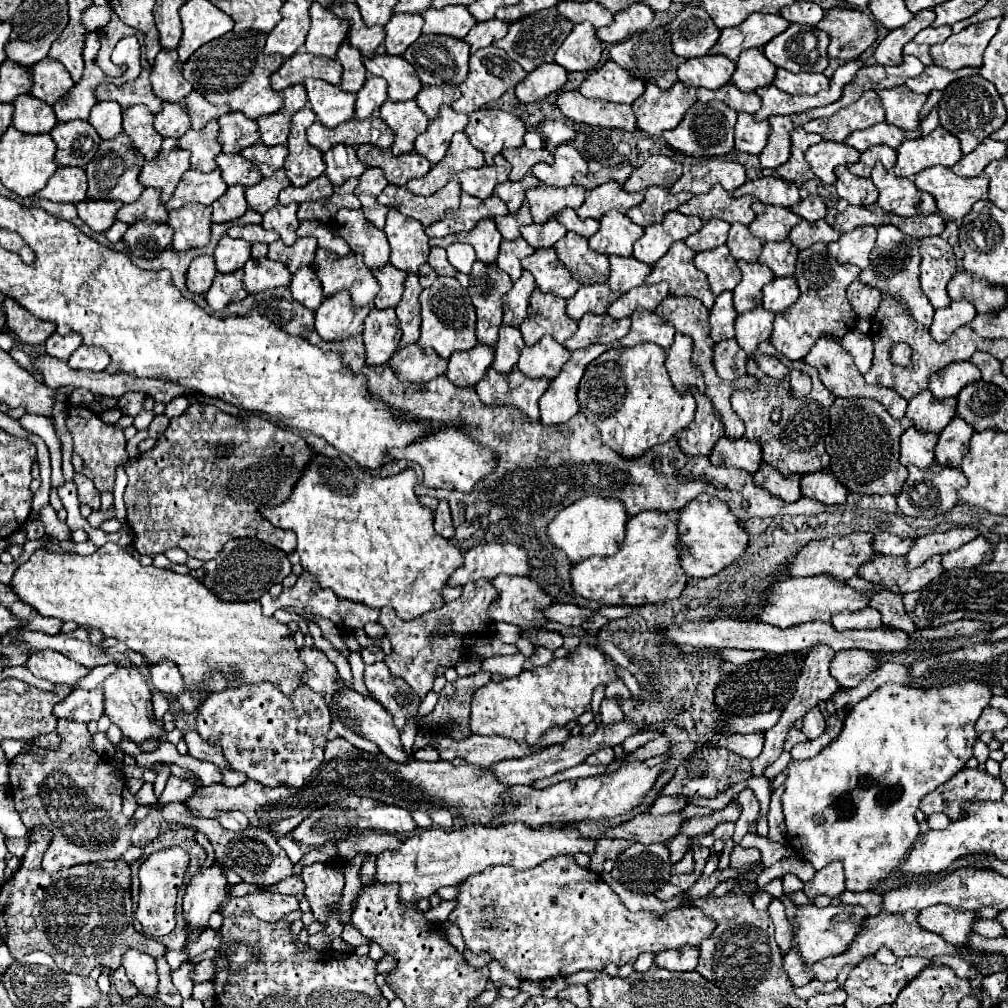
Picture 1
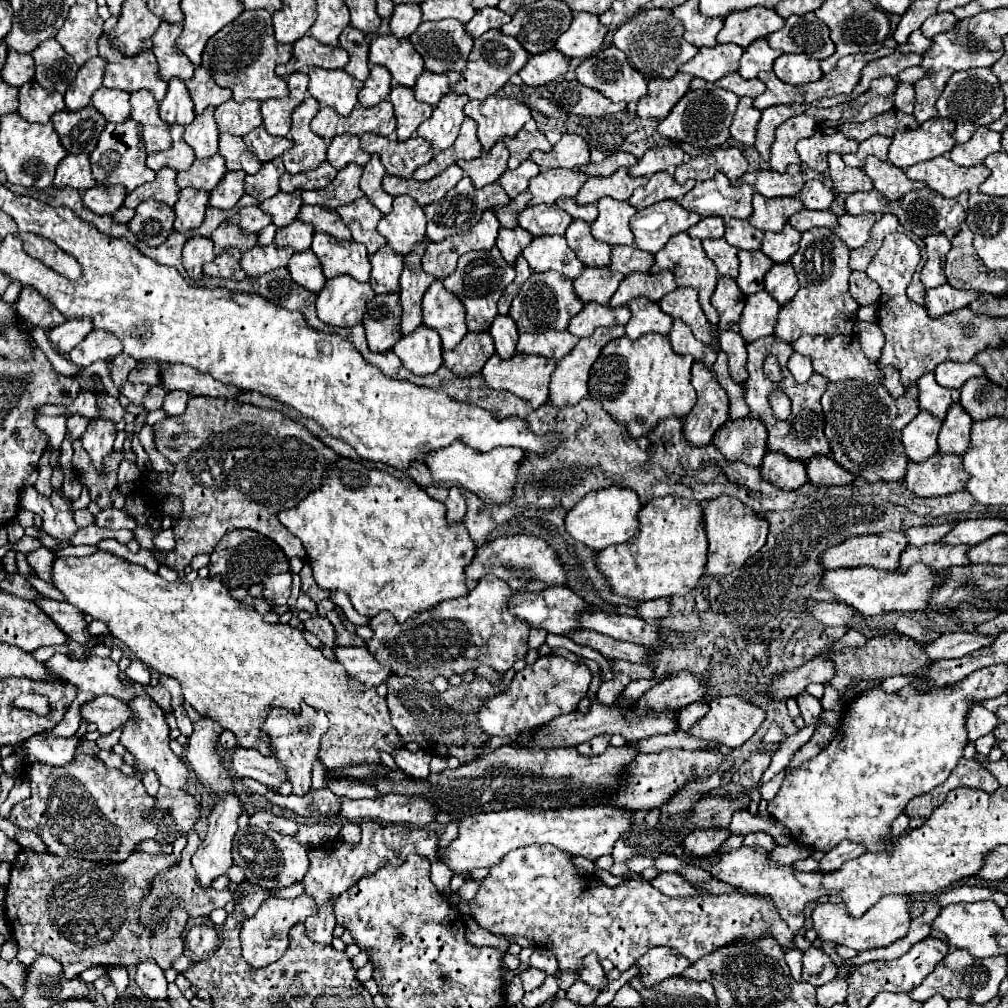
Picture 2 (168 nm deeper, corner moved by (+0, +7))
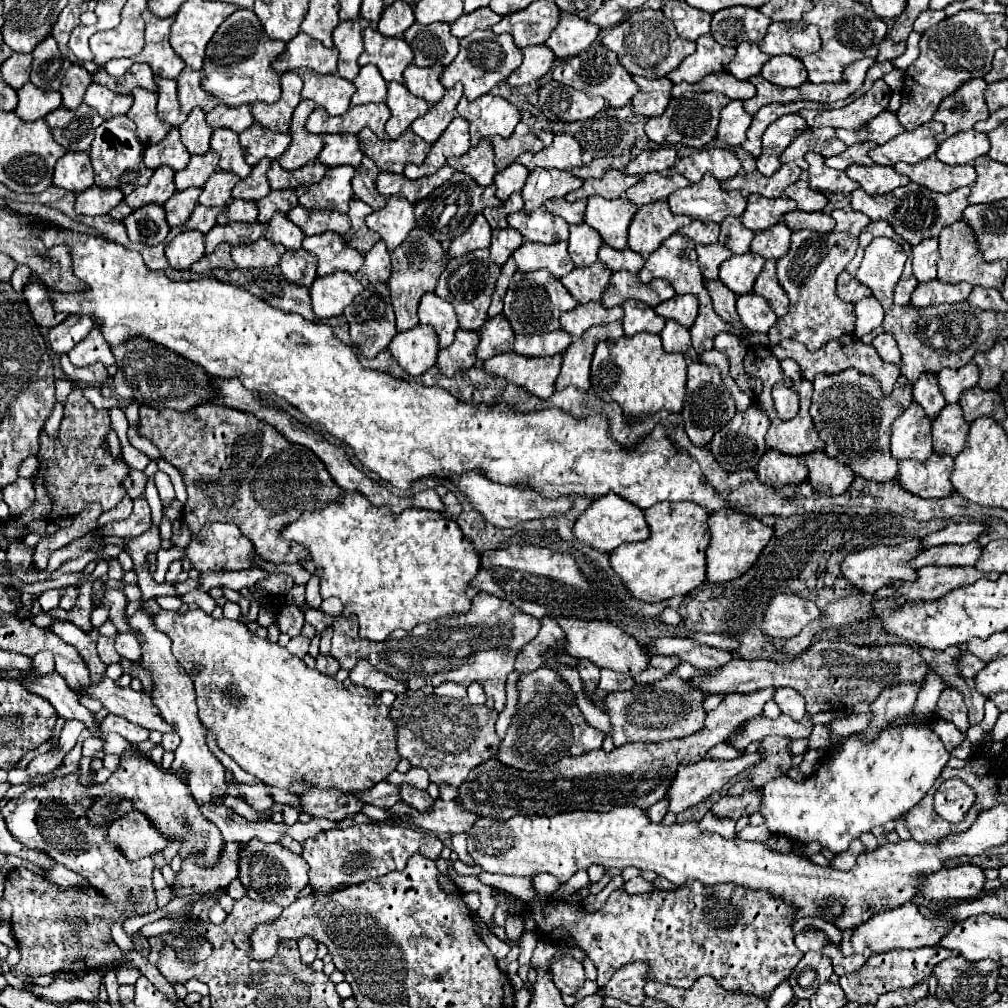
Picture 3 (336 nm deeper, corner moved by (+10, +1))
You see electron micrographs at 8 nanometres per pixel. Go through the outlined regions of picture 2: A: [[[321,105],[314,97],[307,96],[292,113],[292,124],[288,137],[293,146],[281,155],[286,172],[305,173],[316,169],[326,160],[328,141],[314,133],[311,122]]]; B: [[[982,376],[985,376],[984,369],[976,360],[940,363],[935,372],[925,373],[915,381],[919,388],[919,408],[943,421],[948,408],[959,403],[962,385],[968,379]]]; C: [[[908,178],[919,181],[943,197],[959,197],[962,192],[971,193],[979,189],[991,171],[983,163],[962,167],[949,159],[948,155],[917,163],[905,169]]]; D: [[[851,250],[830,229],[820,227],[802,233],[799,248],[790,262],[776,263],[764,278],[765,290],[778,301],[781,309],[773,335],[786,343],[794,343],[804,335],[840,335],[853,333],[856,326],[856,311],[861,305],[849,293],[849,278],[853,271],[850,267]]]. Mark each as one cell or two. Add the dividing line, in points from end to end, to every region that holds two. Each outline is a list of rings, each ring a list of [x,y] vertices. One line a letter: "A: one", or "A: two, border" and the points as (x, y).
A: one
B: two, border (935, 372), (934, 378), (940, 384), (949, 388), (959, 389)
C: one
D: two, border (789, 262), (795, 273), (798, 288), (793, 297), (781, 306)

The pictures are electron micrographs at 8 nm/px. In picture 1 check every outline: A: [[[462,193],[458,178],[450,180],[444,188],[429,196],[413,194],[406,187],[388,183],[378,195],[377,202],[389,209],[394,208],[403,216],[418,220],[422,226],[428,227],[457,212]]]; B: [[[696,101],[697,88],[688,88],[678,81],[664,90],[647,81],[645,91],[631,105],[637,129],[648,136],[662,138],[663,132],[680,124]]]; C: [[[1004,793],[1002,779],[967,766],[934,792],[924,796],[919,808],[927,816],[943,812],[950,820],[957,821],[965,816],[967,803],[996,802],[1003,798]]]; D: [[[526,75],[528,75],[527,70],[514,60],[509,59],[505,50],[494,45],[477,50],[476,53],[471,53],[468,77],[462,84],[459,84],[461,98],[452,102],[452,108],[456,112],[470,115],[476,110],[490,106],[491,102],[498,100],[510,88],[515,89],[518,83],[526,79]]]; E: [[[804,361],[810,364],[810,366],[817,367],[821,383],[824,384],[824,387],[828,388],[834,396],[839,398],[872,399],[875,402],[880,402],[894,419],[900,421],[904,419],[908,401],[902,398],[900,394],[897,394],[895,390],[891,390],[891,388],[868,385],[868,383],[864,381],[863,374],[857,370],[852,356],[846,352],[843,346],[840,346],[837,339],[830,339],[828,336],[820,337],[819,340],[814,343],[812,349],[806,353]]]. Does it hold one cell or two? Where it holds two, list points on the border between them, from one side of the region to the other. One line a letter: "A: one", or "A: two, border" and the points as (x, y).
A: one
B: one
C: one
D: one
E: one

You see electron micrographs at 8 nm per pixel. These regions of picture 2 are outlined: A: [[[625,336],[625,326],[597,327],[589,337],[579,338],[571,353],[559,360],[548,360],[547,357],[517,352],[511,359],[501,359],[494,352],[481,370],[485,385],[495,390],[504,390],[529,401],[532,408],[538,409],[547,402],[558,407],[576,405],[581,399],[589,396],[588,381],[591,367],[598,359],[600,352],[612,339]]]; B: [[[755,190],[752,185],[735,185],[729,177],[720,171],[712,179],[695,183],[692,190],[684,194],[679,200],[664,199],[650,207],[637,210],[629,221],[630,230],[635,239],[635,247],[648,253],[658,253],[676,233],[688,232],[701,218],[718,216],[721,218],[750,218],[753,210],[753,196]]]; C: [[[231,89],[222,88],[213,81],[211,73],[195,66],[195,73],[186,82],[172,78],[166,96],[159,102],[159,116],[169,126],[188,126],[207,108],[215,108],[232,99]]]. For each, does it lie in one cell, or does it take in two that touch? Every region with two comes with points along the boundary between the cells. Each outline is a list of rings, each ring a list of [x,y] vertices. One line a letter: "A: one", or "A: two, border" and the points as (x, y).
A: two, border (557, 360), (548, 383), (549, 401)
B: two, border (679, 200), (686, 209), (695, 211), (701, 217)
C: two, border (185, 82), (190, 98), (195, 114)

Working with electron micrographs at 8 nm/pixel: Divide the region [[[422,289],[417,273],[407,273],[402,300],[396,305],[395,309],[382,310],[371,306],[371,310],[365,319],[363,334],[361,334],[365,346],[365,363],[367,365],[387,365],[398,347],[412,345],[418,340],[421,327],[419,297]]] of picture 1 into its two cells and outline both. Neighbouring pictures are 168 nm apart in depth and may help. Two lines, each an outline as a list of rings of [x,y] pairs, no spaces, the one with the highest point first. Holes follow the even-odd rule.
[[[407,273],[402,300],[395,308],[402,335],[399,347],[414,344],[420,336],[421,303],[419,297],[422,289],[417,273]]]
[[[371,306],[364,323],[363,343],[367,365],[387,365],[402,339],[395,309],[378,309]]]

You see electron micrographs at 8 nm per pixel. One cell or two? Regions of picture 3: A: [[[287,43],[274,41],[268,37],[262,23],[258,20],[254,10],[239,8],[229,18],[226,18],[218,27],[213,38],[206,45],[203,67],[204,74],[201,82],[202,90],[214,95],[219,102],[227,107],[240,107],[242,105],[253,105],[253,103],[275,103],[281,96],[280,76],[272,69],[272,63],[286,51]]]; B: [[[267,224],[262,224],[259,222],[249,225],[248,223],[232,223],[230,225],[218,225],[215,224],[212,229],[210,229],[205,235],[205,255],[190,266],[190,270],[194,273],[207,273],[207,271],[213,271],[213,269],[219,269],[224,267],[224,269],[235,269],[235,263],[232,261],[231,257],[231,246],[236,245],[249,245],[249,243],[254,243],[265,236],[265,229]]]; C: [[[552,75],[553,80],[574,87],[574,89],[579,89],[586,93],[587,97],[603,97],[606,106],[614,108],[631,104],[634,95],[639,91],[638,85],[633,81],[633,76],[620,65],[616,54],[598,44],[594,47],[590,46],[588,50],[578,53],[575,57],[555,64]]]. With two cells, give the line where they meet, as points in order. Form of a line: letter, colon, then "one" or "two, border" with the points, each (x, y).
A: one
B: two, border (230, 246), (226, 242), (222, 242), (212, 252), (205, 254)
C: one

